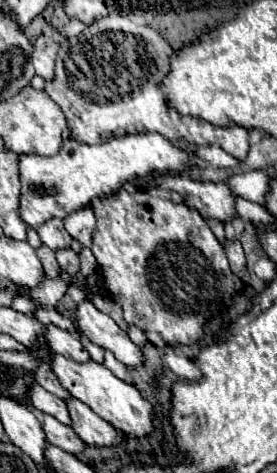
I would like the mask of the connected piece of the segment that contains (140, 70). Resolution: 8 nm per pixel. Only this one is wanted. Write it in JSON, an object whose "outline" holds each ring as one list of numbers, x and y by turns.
{"outline":[[117,16,117,30,111,30,109,24,99,24,99,28,89,26,81,34,67,38,61,44,55,66,55,80,45,84,45,92,63,108,69,124,69,136,79,142,101,144,105,140,133,132,159,132,171,140,185,140,195,146,219,146,227,154,245,160,249,152,247,128,217,128,217,124,209,124,207,120,181,116,179,112,173,112,169,104,165,104,165,96,161,96,161,80,165,78,165,72,169,72,169,56,173,56,173,48,157,30]]}

